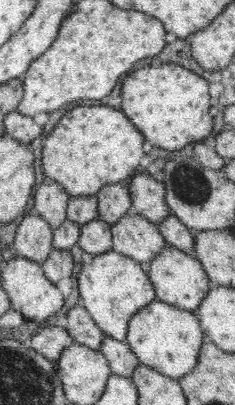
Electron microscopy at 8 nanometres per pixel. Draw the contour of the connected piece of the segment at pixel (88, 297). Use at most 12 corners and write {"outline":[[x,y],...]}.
{"outline":[[114,250],[88,257],[80,305],[105,336],[156,300],[145,266]]}

